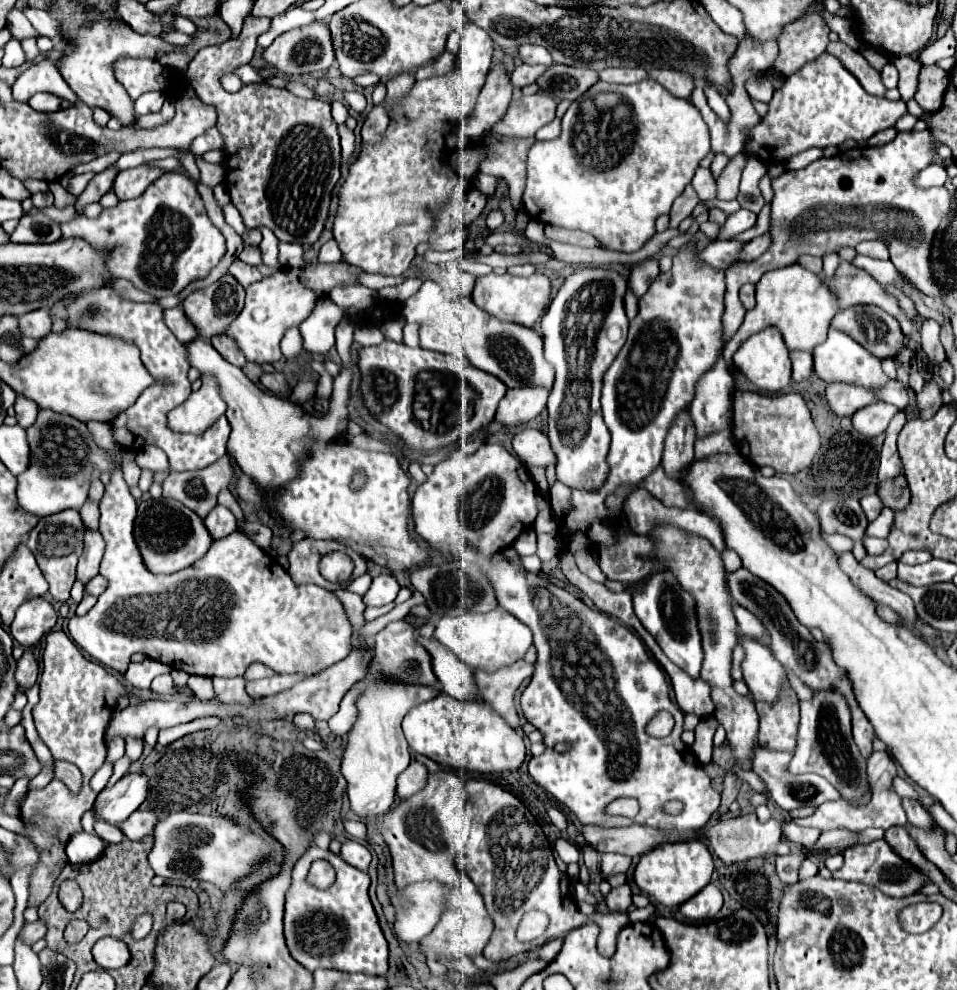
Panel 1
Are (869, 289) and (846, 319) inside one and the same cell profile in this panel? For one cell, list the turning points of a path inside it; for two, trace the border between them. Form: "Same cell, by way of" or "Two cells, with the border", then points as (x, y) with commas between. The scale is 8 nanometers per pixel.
Two cells, with the border (839, 311), (860, 305), (876, 306), (878, 309), (890, 314), (894, 319), (897, 319), (906, 339)

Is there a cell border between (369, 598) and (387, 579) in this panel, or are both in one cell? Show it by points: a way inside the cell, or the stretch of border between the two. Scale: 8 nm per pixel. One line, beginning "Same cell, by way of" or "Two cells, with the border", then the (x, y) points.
Same cell, by way of (380, 581)

